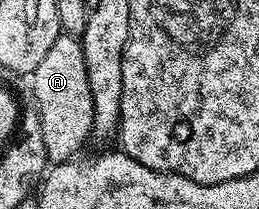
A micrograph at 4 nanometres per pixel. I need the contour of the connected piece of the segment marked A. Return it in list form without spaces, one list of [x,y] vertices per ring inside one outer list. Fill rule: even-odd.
[[[62,35],[54,39],[50,51],[46,51],[42,63],[34,67],[30,74],[32,97],[40,122],[42,123],[42,143],[46,143],[49,162],[70,161],[92,132],[92,100],[90,83],[86,79],[86,59],[82,55],[80,38]]]

